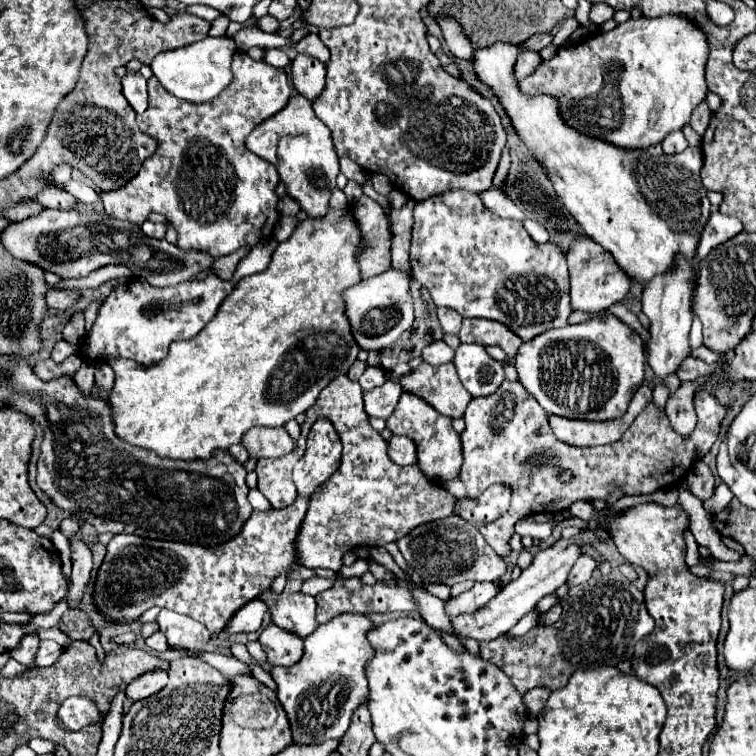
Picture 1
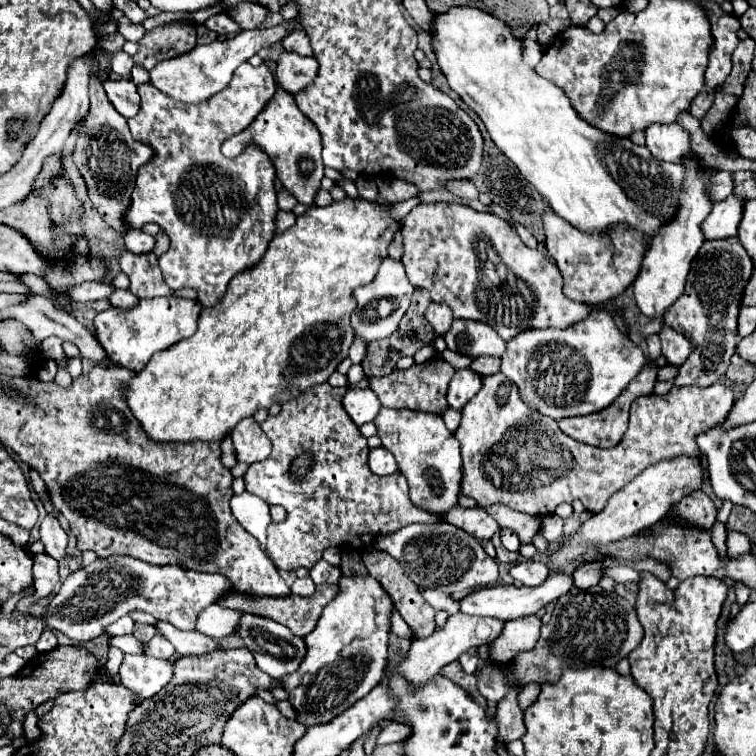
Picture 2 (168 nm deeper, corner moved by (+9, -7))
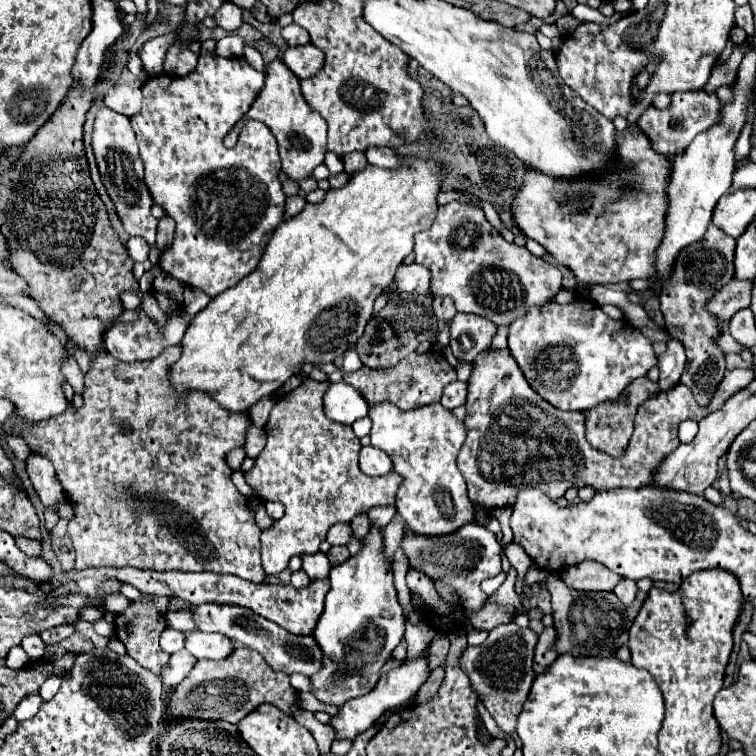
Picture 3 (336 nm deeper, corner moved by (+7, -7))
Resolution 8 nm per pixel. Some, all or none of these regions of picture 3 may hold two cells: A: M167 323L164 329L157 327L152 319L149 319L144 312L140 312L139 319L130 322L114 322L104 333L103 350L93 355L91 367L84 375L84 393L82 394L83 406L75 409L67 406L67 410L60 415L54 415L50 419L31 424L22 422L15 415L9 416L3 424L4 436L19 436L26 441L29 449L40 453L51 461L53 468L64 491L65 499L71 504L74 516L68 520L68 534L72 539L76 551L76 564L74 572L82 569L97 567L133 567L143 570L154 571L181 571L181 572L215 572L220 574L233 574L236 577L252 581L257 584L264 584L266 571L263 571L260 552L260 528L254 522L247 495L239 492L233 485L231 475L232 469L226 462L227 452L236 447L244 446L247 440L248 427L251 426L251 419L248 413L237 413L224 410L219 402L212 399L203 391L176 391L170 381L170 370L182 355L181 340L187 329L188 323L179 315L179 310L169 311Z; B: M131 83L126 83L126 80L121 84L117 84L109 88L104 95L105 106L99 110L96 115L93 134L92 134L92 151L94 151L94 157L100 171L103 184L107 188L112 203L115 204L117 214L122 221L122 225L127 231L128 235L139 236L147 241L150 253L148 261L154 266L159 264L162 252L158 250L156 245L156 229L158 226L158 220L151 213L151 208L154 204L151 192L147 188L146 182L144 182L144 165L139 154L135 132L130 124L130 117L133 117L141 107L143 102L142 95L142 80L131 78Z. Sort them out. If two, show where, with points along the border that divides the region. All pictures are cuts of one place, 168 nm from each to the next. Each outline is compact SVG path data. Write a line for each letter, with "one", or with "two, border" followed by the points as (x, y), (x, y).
A: two, border (180, 344), (168, 346), (154, 358), (141, 361), (123, 361), (102, 350)
B: two, border (105, 106), (117, 112), (129, 117)

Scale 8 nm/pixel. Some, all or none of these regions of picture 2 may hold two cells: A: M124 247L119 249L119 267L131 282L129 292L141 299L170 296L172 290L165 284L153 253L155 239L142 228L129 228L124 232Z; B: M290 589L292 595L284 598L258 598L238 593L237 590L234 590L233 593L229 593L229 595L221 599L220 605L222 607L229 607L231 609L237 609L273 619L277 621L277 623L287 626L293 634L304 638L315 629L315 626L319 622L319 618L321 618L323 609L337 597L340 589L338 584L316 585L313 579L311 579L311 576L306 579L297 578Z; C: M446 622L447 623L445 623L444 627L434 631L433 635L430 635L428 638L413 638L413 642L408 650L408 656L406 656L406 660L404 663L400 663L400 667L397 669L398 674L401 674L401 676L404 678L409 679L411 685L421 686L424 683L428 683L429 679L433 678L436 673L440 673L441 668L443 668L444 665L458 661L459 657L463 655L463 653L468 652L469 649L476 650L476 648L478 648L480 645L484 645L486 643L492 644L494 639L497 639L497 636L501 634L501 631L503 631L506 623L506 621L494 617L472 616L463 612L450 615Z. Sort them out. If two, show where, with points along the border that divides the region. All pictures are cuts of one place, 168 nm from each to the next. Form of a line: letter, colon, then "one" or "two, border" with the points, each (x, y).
A: two, border (124, 247), (133, 253), (152, 252)
B: two, border (316, 585), (314, 591), (309, 596), (292, 594)
C: one

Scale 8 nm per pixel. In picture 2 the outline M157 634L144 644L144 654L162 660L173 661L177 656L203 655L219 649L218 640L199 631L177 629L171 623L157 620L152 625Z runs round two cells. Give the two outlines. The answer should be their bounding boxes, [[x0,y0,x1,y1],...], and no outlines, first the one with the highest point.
[[152,620,220,656],[144,632,176,661]]

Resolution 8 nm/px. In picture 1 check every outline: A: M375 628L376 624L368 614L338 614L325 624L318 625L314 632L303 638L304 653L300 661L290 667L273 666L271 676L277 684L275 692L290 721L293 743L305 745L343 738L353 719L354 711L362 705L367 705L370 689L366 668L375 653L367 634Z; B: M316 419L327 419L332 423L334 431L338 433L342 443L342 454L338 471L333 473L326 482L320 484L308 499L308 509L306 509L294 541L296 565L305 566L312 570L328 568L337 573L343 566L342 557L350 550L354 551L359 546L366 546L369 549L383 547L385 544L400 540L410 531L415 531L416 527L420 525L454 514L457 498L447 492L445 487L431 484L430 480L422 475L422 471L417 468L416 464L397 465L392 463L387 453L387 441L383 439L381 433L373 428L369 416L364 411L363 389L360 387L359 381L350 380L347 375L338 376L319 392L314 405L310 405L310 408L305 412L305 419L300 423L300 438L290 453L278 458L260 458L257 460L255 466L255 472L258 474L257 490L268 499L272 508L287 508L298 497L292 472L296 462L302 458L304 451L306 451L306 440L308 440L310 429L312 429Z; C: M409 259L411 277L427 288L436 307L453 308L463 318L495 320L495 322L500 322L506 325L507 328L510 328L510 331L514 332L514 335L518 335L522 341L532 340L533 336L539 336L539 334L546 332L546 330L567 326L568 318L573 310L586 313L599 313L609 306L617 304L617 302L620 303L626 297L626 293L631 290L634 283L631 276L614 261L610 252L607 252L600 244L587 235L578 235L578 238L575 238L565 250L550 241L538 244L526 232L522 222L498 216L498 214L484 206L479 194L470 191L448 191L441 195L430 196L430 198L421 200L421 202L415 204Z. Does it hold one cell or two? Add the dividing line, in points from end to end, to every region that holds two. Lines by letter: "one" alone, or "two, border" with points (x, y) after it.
A: one
B: one
C: two, border (565, 250), (570, 305), (573, 309)

